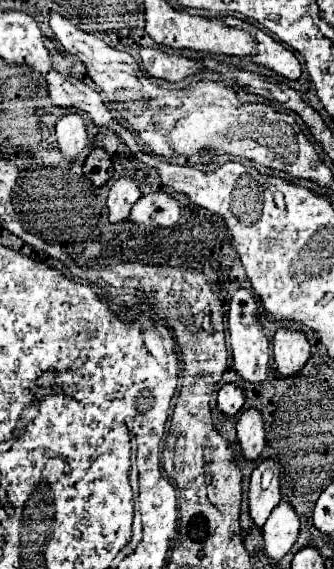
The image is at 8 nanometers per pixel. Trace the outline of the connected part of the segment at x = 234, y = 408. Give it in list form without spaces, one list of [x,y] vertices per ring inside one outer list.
[[[224,384],[218,392],[218,412],[222,412],[226,418],[232,418],[238,414],[238,410],[244,404],[244,390],[234,384]]]

